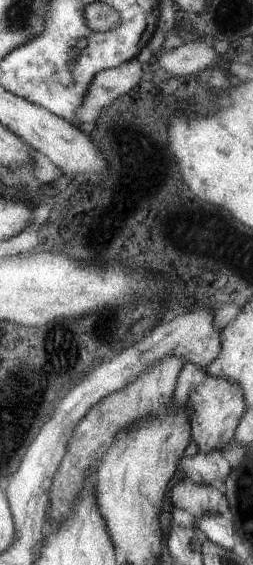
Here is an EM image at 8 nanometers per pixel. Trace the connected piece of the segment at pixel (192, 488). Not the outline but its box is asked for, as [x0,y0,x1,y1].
[171,477,223,518]

